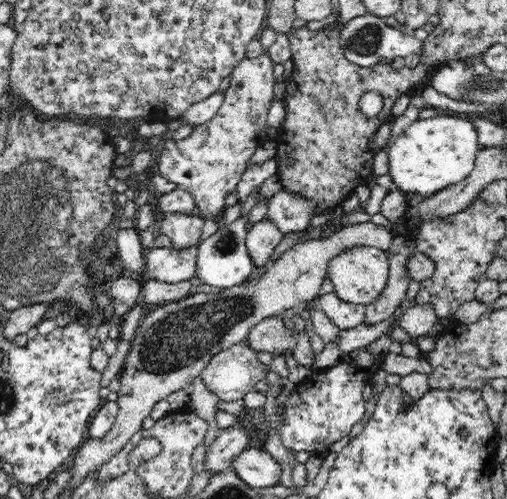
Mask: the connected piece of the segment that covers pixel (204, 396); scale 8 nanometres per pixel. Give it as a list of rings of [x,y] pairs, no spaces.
[[[200,377],[193,380],[188,391],[190,395],[189,409],[193,410],[197,416],[207,421],[208,427],[204,443],[208,449],[220,431],[215,419],[215,406],[217,406],[217,402],[219,402],[220,398],[205,387]]]

